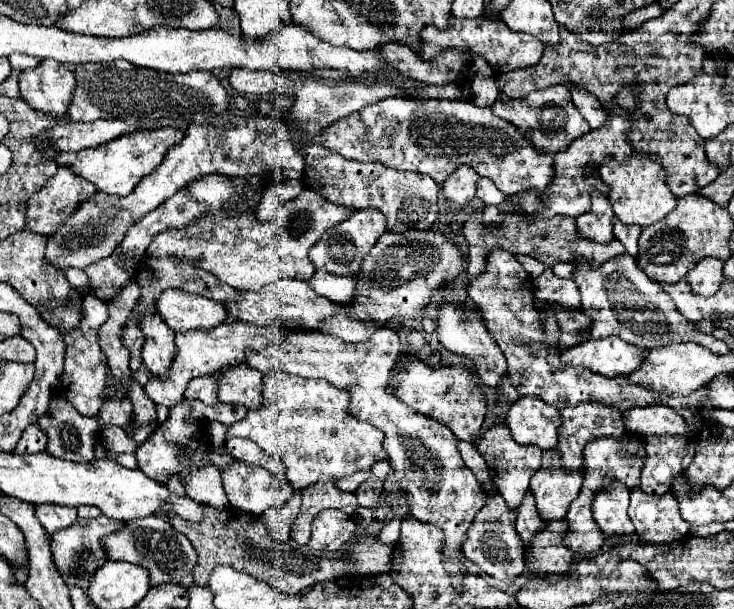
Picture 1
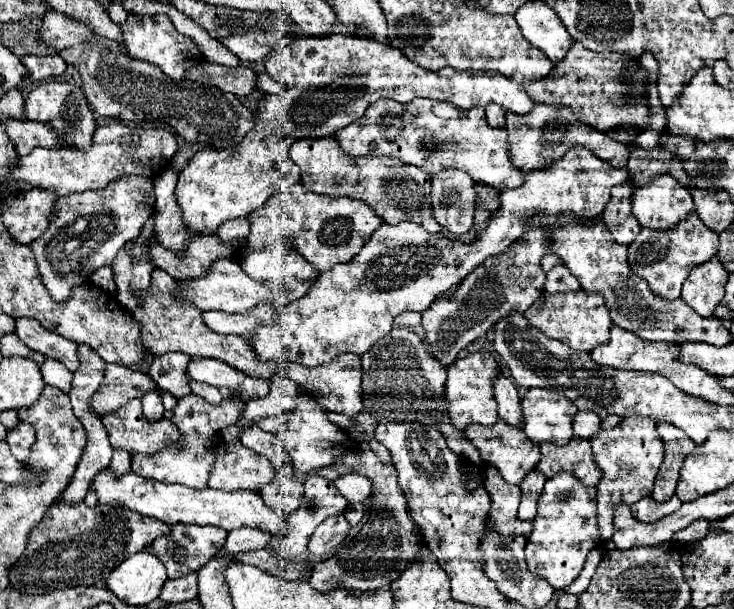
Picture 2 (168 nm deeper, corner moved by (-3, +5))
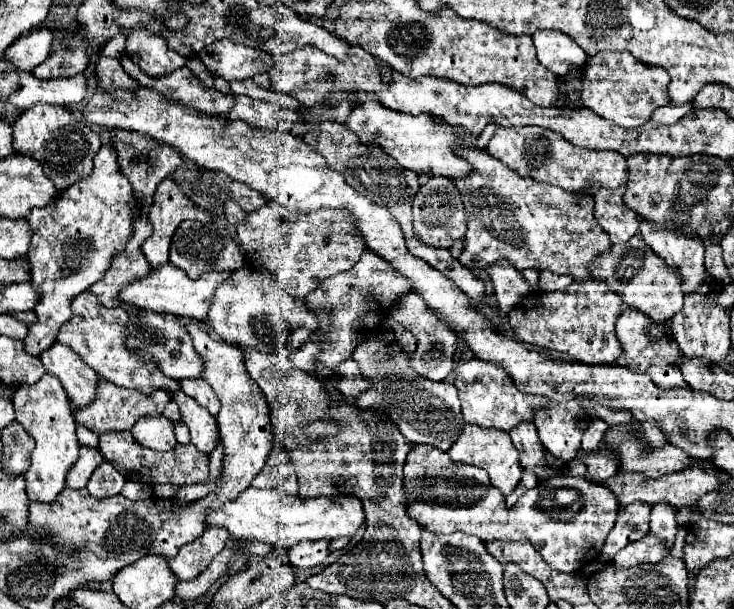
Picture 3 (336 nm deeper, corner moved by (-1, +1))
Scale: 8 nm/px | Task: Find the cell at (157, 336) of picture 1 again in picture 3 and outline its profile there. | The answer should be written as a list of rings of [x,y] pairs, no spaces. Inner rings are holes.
[[[182,389],[170,393],[170,397],[180,407],[182,421],[188,425],[190,435],[192,435],[192,445],[196,445],[198,451],[210,455],[216,447],[216,427],[218,427],[216,417],[212,417],[206,407],[198,405]]]

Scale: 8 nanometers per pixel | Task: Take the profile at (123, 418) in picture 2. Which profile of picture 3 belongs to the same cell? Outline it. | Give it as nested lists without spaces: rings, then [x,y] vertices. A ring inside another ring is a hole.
[[[106,431],[100,435],[100,451],[108,463],[112,463],[128,481],[142,481],[148,485],[154,483],[174,483],[174,485],[192,485],[198,481],[206,481],[210,473],[208,455],[200,453],[192,443],[182,445],[176,443],[170,451],[154,451],[138,441],[134,441],[130,431]]]

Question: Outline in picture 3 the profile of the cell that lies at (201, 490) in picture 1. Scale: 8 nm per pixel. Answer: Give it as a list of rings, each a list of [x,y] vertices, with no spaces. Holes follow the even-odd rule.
[[[160,483],[160,485],[152,485],[152,491],[156,497],[174,497],[174,493],[178,491],[178,485],[170,485],[170,483]]]

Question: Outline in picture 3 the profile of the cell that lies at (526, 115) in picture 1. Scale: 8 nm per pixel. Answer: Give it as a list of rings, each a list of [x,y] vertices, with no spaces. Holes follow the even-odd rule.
[[[522,127],[522,129],[498,129],[486,151],[502,161],[506,167],[522,177],[532,177],[540,183],[560,185],[566,191],[580,191],[586,187],[622,187],[628,181],[626,157],[612,151],[592,151],[586,147],[574,147],[560,133],[546,127]]]

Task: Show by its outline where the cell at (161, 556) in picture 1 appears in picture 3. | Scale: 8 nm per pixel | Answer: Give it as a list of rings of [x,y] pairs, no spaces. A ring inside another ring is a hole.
[[[206,529],[196,541],[182,545],[176,557],[168,557],[168,567],[178,581],[190,581],[210,565],[228,541],[226,529]]]

